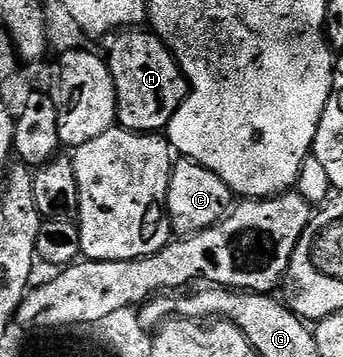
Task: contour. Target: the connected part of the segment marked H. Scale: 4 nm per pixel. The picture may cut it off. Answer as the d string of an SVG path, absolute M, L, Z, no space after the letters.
M141 29L122 30L107 54L117 94L117 123L127 131L161 133L189 95L189 80L159 36L149 29L137 30Z

